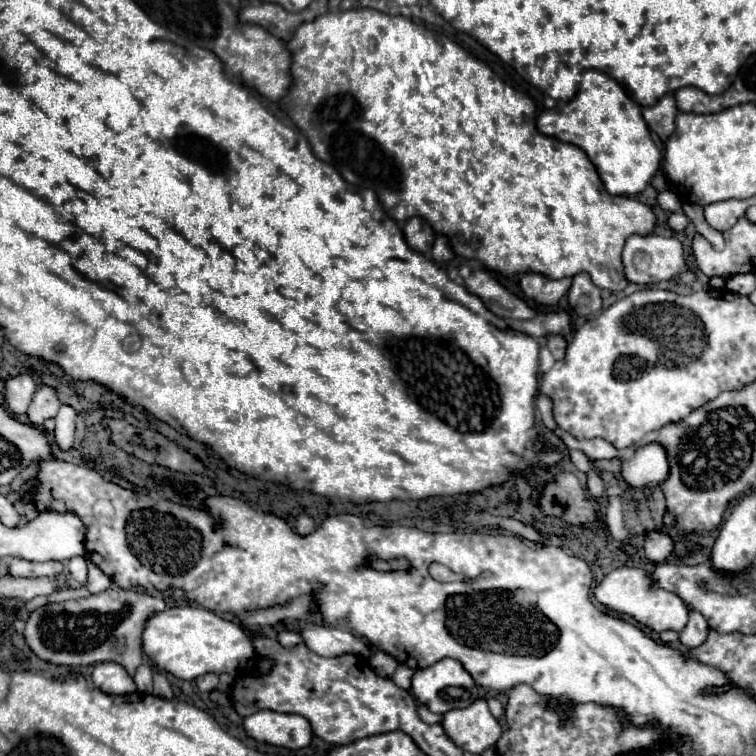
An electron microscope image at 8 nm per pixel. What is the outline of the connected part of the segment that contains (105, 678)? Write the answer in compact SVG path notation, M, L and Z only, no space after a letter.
M114 662L96 664L92 670L92 684L106 694L136 692L134 680L128 676L128 672L120 664L114 664Z

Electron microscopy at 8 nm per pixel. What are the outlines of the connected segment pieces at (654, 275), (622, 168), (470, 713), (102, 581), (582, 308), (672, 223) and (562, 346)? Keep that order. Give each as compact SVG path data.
M632 234L622 250L622 266L626 280L636 284L654 284L660 280L670 280L674 276L680 276L682 284L694 282L694 272L684 264L684 250L676 238L664 238L656 234L648 234L648 236Z
M586 70L578 94L554 110L543 110L536 118L536 126L546 136L582 148L610 194L632 196L642 192L660 168L662 154L648 134L642 106L634 102L614 78L600 70Z
M476 700L464 710L446 712L446 724L442 724L442 728L458 748L474 754L482 754L502 736L502 728L490 714L486 700Z
M86 558L88 562L88 580L86 580L86 588L92 592L92 594L98 594L98 592L104 592L108 586L110 586L110 578L96 566L90 562L90 558Z
M586 272L574 276L570 292L568 292L568 302L578 316L588 316L592 312L598 314L602 310L600 288L590 280Z
M672 212L672 214L668 216L668 226L670 226L674 232L682 232L682 230L688 226L686 214L682 214L682 212Z
M548 336L548 348L552 350L556 360L562 360L562 356L566 354L566 340L562 336Z

